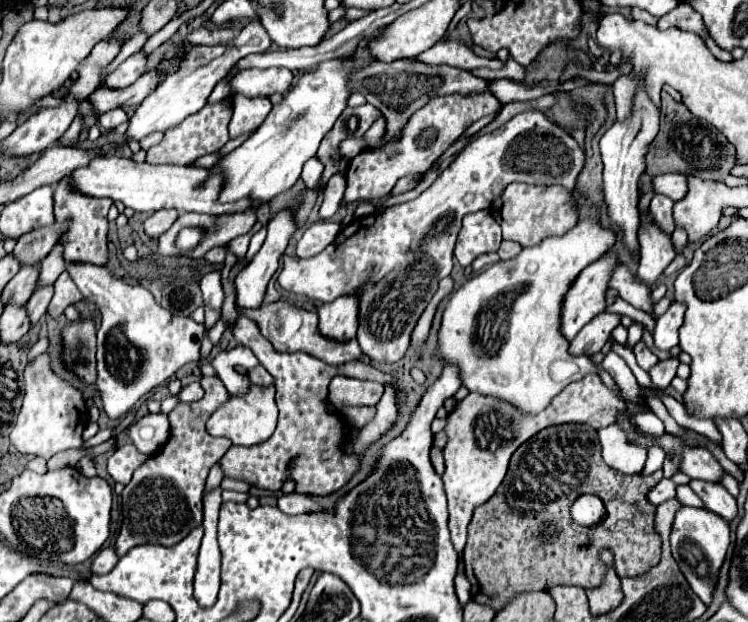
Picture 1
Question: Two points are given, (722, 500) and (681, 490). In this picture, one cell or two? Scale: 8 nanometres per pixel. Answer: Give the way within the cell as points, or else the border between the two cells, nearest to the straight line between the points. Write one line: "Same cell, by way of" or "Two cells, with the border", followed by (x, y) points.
Two cells, with the border (690, 484), (694, 493), (704, 502), (704, 506)

